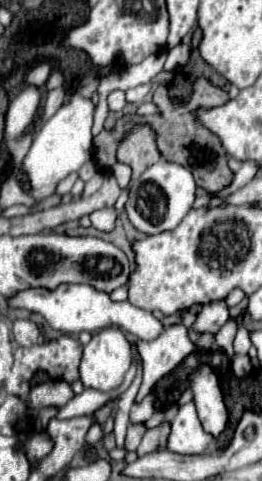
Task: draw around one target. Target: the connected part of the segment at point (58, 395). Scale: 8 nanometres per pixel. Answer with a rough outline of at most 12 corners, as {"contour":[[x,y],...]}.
{"contour":[[61,380],[35,386],[31,408],[63,408],[75,392]]}

